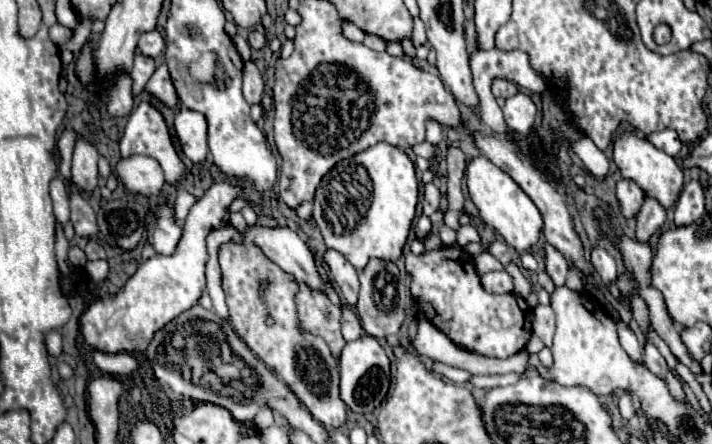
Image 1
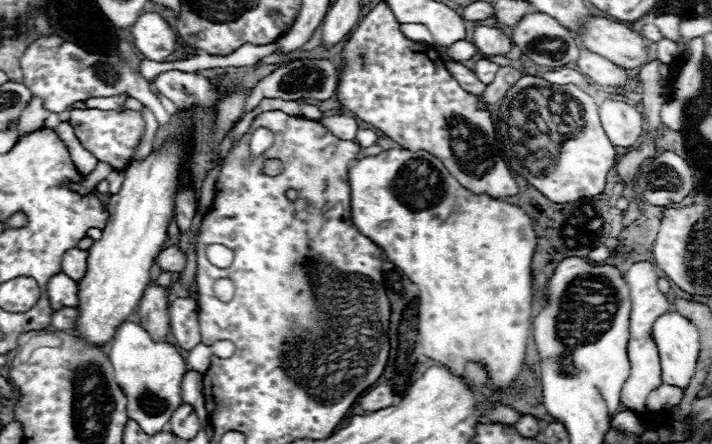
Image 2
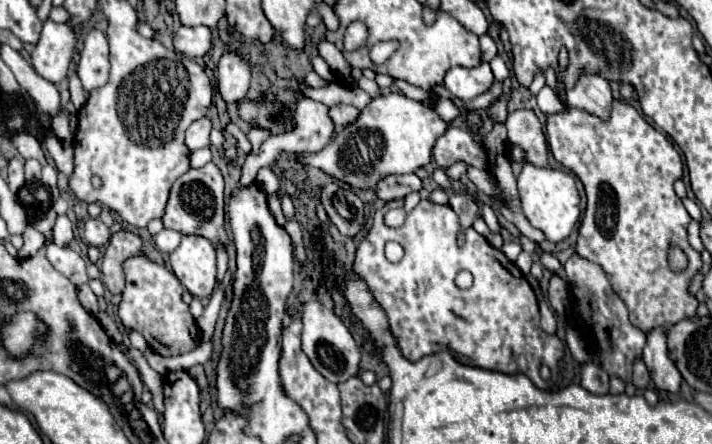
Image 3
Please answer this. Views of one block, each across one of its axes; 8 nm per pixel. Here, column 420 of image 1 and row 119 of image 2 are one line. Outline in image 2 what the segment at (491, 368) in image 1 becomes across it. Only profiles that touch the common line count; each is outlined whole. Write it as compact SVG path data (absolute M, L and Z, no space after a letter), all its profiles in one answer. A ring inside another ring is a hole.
M336 114L336 116L326 116L320 122L324 124L324 128L328 128L328 132L332 132L340 140L354 140L356 138L358 124L352 116Z

